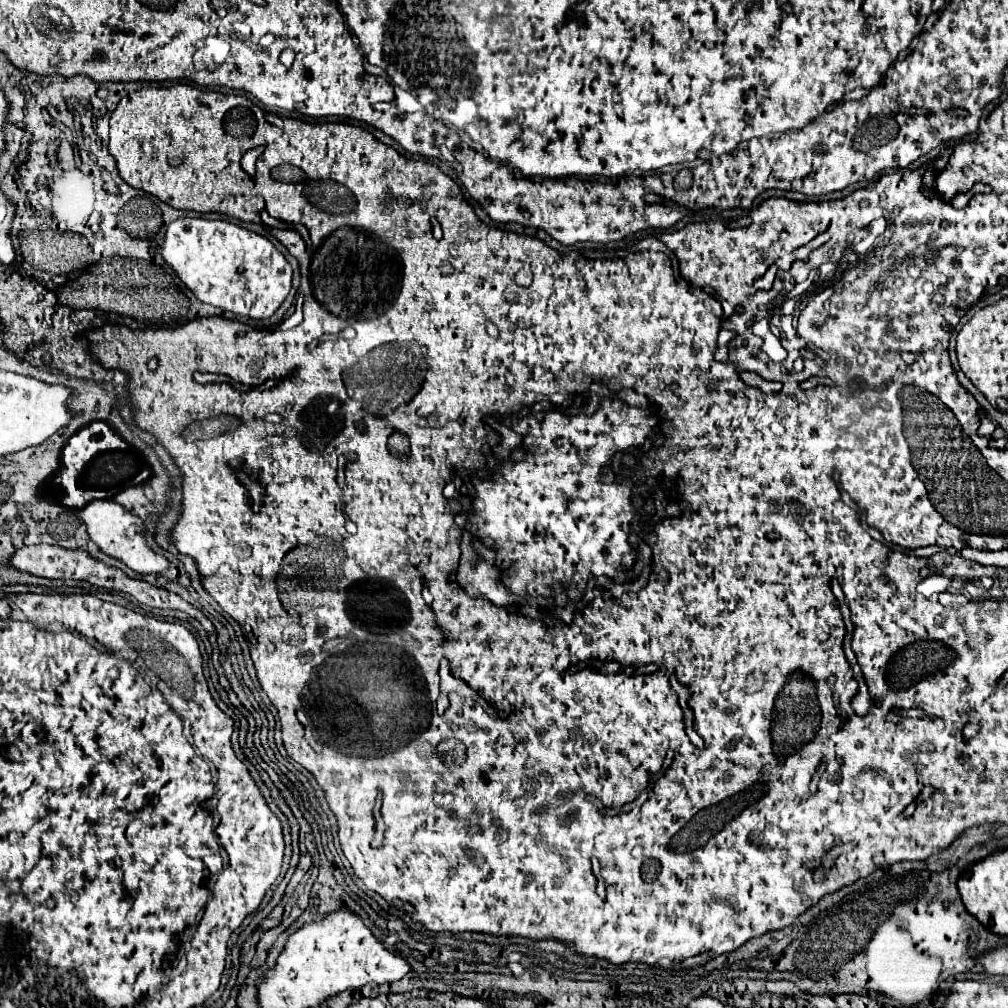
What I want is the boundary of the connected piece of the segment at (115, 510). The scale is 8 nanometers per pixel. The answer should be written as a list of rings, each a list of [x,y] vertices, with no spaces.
[[[96,500],[88,502],[88,506],[82,508],[82,522],[86,524],[88,538],[110,558],[116,558],[124,562],[128,568],[132,568],[136,574],[158,574],[168,568],[168,560],[156,552],[152,552],[140,534],[140,518],[126,512],[120,504],[114,500]]]

